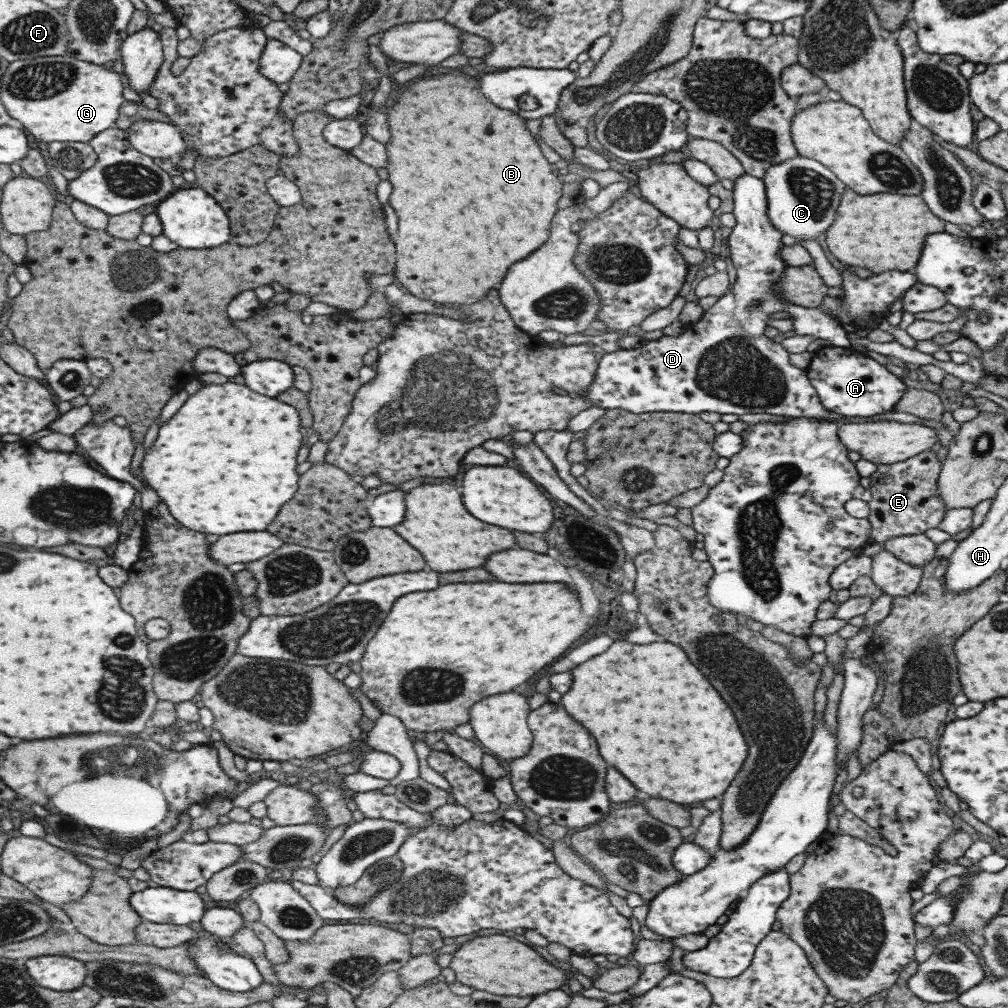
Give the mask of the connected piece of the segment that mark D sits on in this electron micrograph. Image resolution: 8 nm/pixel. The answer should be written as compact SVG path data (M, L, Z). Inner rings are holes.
M743 174L733 181L733 211L735 225L729 234L727 257L732 275L731 289L721 295L713 306L702 312L702 317L685 325L677 336L663 335L654 341L643 342L634 350L615 350L601 356L594 372L594 380L584 390L584 400L590 406L604 409L621 409L633 414L641 413L689 413L716 412L717 414L775 414L791 418L834 418L840 424L843 415L828 411L809 384L804 370L791 365L788 353L779 344L763 335L763 328L773 312L787 312L793 317L792 330L796 335L808 334L814 338L829 340L832 347L848 350L849 341L839 321L817 308L805 308L789 304L777 295L777 278L781 278L787 266L781 261L781 231L771 226L767 219L765 185L760 178Z

